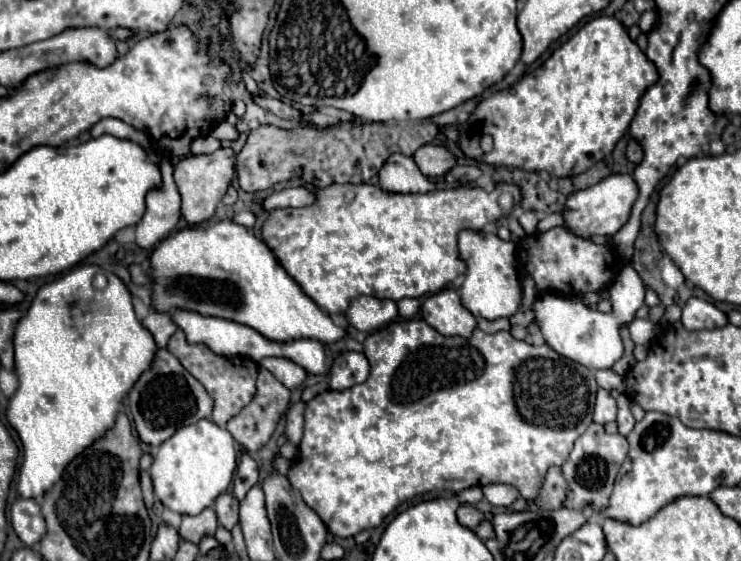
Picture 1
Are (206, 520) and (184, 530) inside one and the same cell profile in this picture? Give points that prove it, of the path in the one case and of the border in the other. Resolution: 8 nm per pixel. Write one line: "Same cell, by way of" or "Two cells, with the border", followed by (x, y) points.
Same cell, by way of (195, 524)

